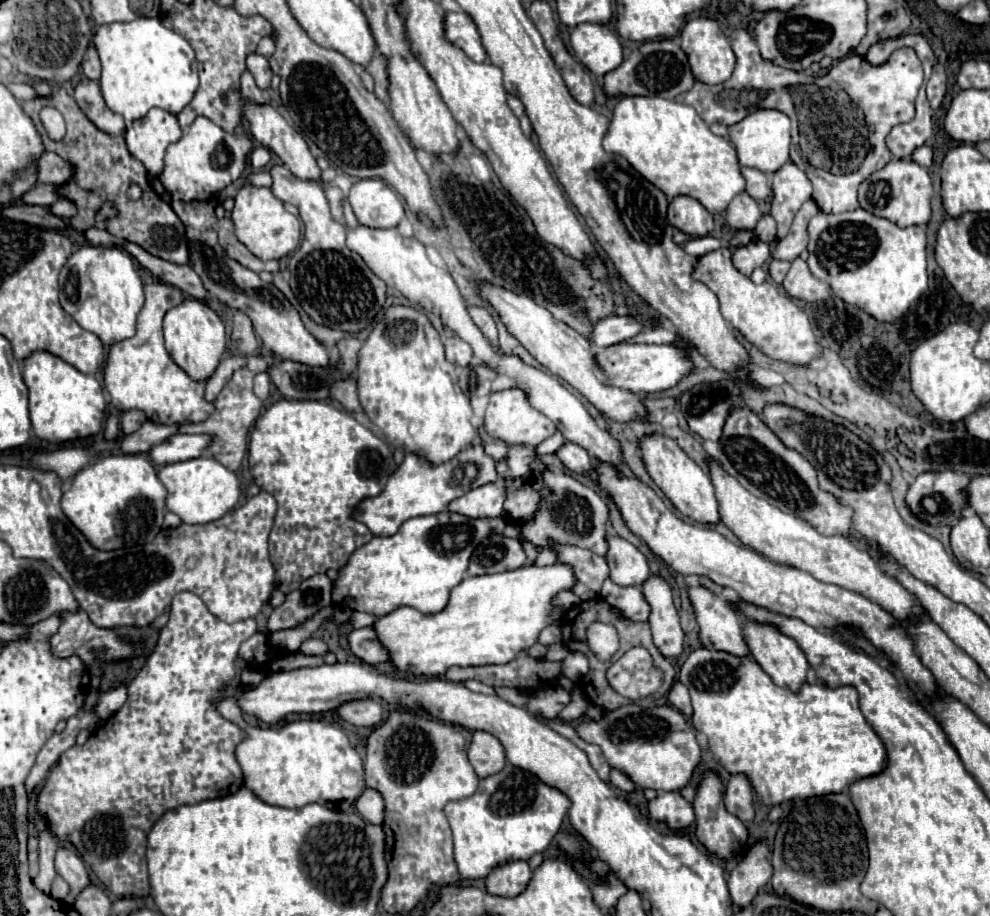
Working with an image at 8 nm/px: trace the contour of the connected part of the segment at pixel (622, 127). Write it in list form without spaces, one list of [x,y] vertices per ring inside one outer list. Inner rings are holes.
[[[620,96],[612,110],[610,128],[602,144],[606,152],[614,152],[626,158],[636,172],[640,172],[648,182],[660,188],[668,198],[680,194],[692,196],[700,200],[700,204],[704,204],[704,208],[708,208],[710,212],[722,214],[730,200],[744,190],[744,178],[740,174],[734,146],[730,144],[730,140],[712,134],[708,124],[688,104],[678,104],[660,96]]]

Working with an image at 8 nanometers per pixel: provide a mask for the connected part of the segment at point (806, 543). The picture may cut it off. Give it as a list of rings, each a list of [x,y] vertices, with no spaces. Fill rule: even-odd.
[[[708,460],[706,472],[714,484],[714,492],[720,508],[720,520],[740,538],[744,546],[764,554],[766,558],[778,564],[788,564],[804,572],[810,572],[814,578],[822,582],[830,582],[846,590],[854,590],[866,596],[868,600],[880,604],[886,612],[890,612],[898,620],[906,620],[908,616],[920,618],[924,614],[916,598],[908,590],[904,590],[894,578],[886,576],[880,570],[878,562],[866,550],[856,548],[848,538],[822,536],[806,520],[780,512],[778,508],[772,508],[772,504],[768,504],[766,500],[752,496],[736,478],[732,478],[718,464],[718,460]]]

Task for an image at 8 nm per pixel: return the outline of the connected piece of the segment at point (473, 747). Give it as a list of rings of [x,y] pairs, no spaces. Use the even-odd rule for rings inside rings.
[[[480,730],[472,732],[468,760],[480,778],[500,772],[500,768],[504,768],[504,764],[506,764],[506,756],[504,756],[504,748],[502,748],[500,740],[496,736],[492,736],[488,732],[480,732]]]

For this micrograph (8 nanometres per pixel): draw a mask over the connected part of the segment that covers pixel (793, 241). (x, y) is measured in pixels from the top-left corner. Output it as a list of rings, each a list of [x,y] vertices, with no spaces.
[[[814,200],[804,202],[802,208],[798,210],[794,222],[792,222],[792,228],[790,228],[788,236],[776,242],[776,248],[774,248],[772,256],[778,258],[778,260],[788,260],[788,262],[796,260],[800,256],[800,252],[806,250],[806,244],[808,244],[808,232],[806,232],[808,220],[812,216],[816,216],[818,212],[820,212],[820,208],[816,206]]]

